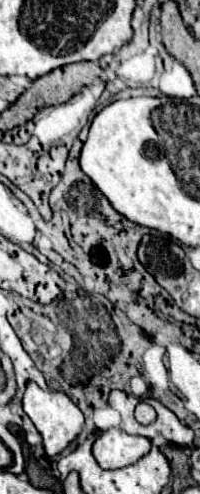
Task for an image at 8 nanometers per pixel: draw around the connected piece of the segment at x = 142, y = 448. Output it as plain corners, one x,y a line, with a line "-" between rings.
110,428
96,438
92,454
104,470
116,470
134,464
136,460
146,456
150,448
152,444
148,438
130,436
120,428

